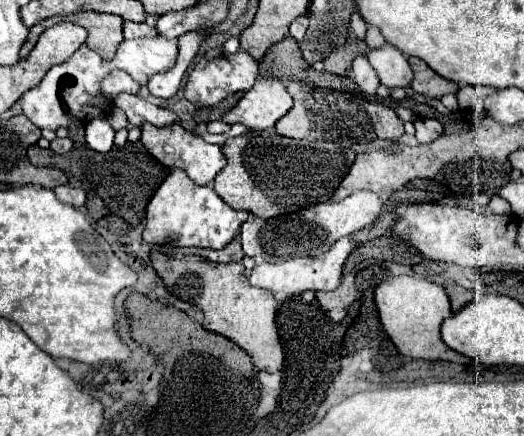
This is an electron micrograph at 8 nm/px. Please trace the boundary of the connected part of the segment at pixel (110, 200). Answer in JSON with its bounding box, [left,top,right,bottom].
[27,143,169,227]

